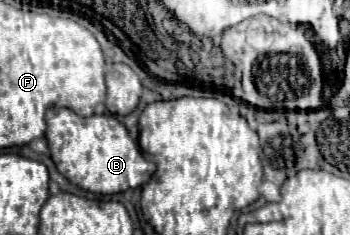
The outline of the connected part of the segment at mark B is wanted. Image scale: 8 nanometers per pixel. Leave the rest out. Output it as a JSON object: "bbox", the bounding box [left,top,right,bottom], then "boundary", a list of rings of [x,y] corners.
{"bbox":[45,108,155,194],"boundary":[[[49,108],[45,114],[51,158],[57,170],[75,186],[93,194],[119,194],[149,182],[155,164],[145,160],[137,142],[131,140],[127,128],[111,114],[81,118],[69,108]]]}

